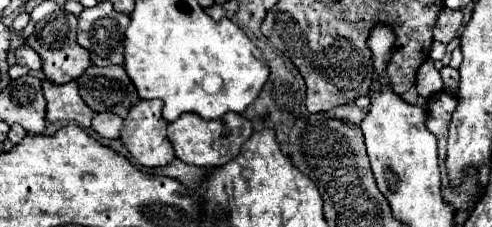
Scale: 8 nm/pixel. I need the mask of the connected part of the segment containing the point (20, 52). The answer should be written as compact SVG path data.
M22 44L18 50L16 50L16 62L22 64L22 66L28 66L30 70L40 70L42 68L42 62L40 62L40 56L26 44Z

